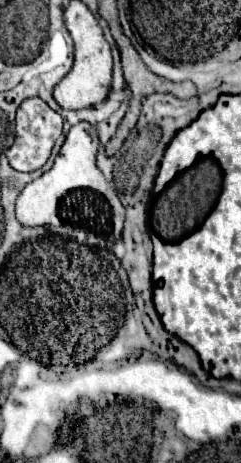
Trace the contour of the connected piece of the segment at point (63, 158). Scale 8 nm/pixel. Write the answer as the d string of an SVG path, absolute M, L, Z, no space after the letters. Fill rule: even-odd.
M79 122L67 132L51 170L29 182L17 198L17 220L23 226L65 226L69 238L93 246L111 248L123 230L125 208L119 202L117 190L105 180L95 164L99 148L97 128L89 122Z

